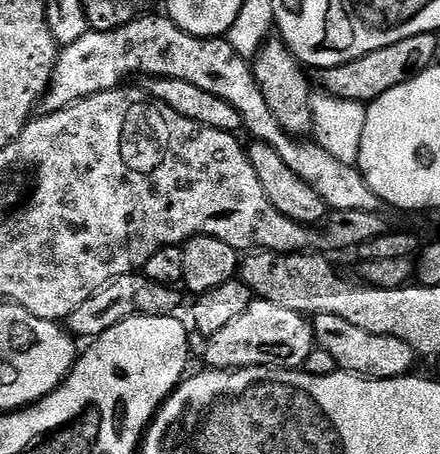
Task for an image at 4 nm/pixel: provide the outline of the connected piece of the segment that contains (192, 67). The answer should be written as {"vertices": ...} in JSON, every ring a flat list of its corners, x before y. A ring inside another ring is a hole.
{"vertices":[[138,16,135,21,114,30,90,29,87,36,64,47,58,53,53,79,49,81,45,97,39,103,40,109,45,114,54,114,56,110,74,106,81,98,116,90,136,74,149,78,187,80,187,84,195,84,195,88,203,88,203,92,211,92,219,96,219,100,227,100,227,104,231,104,231,108,241,114,244,129,249,129,256,141,273,148,283,159,283,164,287,164,287,168,299,176,299,180,315,188,330,211,378,212,382,209,381,199,371,192,367,180,356,165,348,166,343,164,343,160,335,160,331,152,323,152,316,142,298,140,279,126,279,121,267,108,267,101,253,75,252,65,246,58,239,56,235,48,231,48,228,40,196,38,180,30,168,16,149,17]]}

